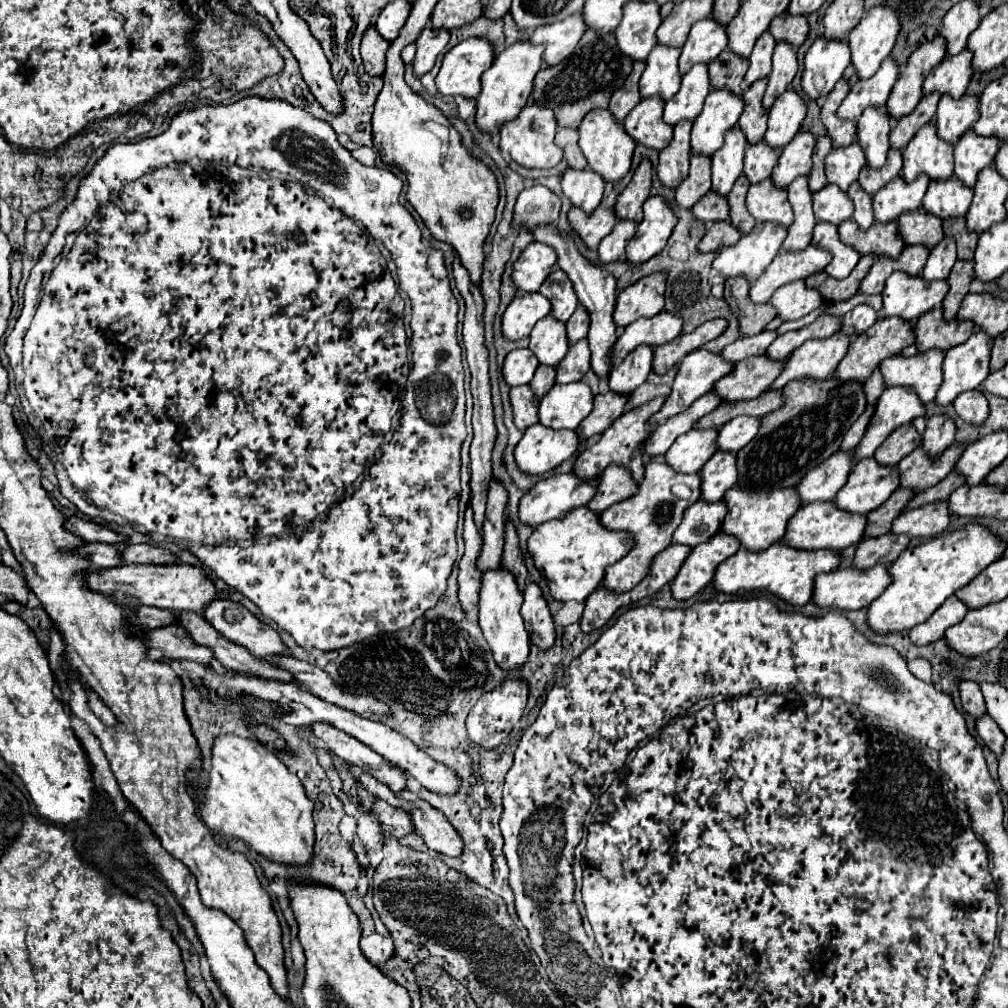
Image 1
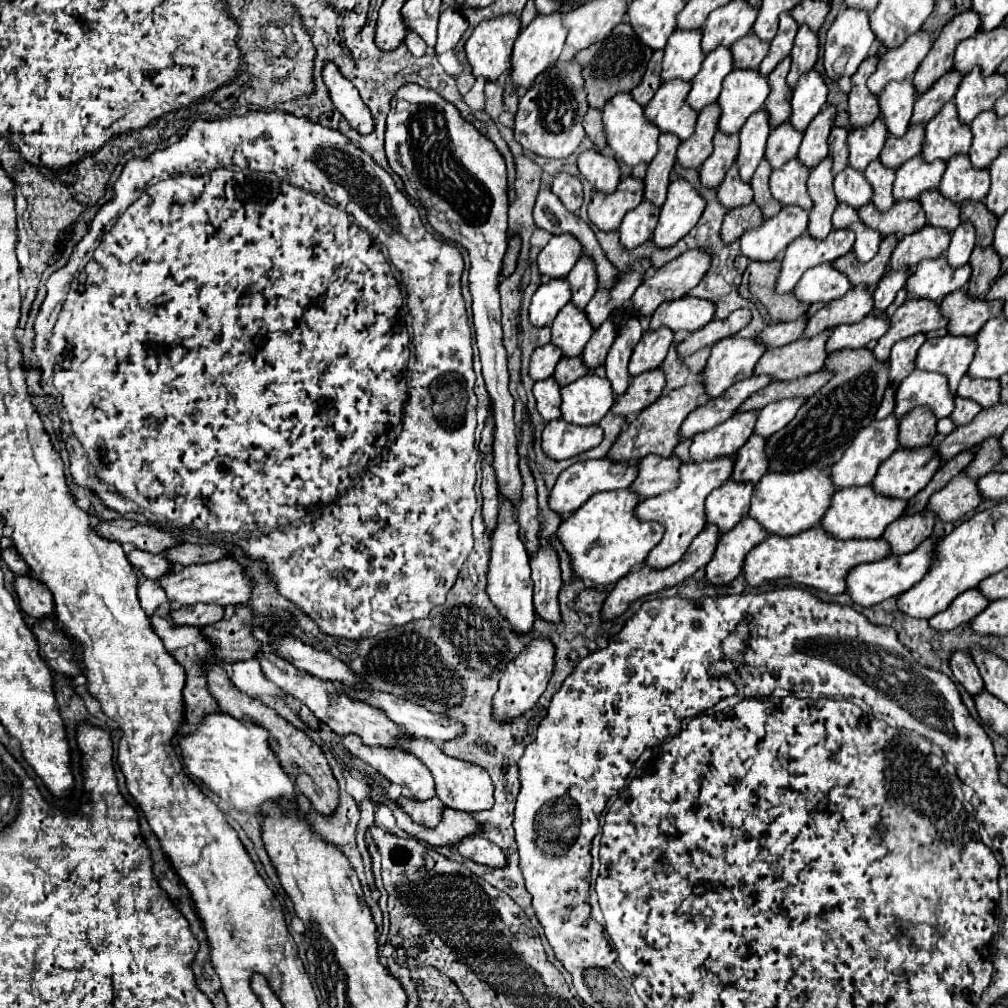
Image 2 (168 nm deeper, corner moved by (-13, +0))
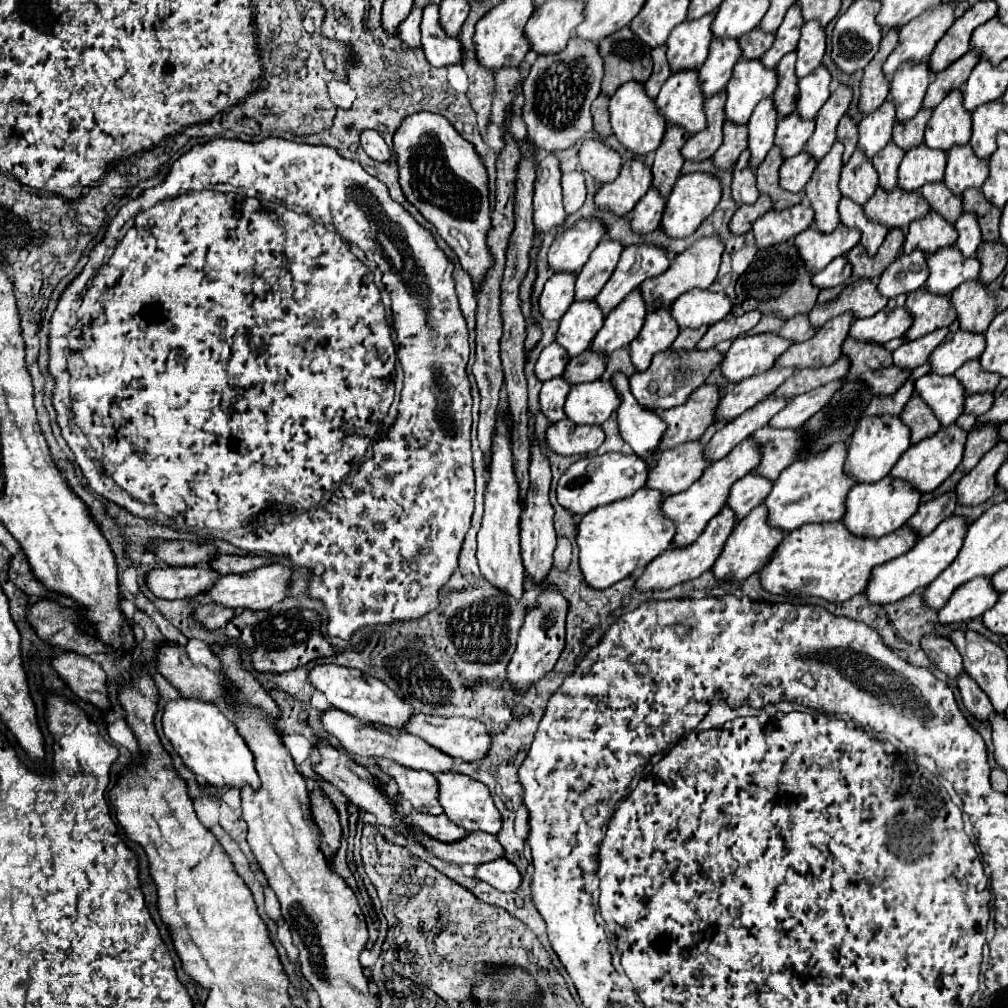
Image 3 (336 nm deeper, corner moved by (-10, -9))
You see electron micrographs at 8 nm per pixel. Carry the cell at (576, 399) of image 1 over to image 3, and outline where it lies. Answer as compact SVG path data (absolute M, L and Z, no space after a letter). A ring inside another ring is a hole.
M610 382L576 384L566 398L566 416L576 424L602 424L618 410L618 404L620 396Z

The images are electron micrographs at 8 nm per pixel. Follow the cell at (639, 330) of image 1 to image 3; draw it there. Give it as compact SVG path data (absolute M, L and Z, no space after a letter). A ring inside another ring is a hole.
M690 290L682 294L670 310L680 328L698 328L726 318L732 312L732 302L722 292Z

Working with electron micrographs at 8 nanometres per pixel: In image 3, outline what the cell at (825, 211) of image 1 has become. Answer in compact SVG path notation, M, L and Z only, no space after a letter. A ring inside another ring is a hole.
M856 150L842 168L840 176L842 196L854 200L856 204L864 204L874 196L876 188L878 188L878 172L874 172L870 158L862 156L862 150Z

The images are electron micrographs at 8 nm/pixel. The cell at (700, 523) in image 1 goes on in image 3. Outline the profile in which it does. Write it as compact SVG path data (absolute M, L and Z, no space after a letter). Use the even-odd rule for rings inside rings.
M750 472L742 480L738 480L728 496L728 506L736 512L736 520L742 520L746 512L750 512L754 506L764 502L772 486L774 480L766 480L756 472Z

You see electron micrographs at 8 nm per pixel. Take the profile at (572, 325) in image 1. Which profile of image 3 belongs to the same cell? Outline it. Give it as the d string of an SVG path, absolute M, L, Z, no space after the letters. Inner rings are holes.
M638 244L624 248L614 274L602 288L596 302L600 304L602 312L608 314L646 278L666 272L668 266L670 258L666 256L666 248L658 248L656 244Z

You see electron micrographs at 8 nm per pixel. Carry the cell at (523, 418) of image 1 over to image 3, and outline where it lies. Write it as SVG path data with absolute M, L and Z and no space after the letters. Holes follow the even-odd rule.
M562 376L544 382L542 392L540 392L540 408L550 422L558 422L566 416L564 414L564 400L566 400L570 388L572 386Z

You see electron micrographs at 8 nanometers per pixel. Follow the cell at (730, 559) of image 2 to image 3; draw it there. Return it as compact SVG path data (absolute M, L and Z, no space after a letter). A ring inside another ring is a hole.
M758 504L758 508L754 508L746 518L736 524L734 532L730 534L722 554L718 556L712 568L716 578L730 578L732 574L732 580L746 580L750 574L760 572L772 560L778 544L784 540L784 534L780 528L770 528L770 524L766 524L766 516L766 504Z

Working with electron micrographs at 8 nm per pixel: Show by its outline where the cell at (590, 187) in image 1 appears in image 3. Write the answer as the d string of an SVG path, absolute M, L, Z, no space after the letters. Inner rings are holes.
M584 140L580 146L580 166L600 184L618 178L622 156L602 140Z

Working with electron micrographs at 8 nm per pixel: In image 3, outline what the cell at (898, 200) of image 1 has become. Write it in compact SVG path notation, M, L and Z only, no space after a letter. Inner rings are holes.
M918 144L918 148L910 148L906 152L900 174L898 174L898 186L908 192L920 190L928 182L940 182L944 178L944 166L946 166L946 152L926 148L926 144Z

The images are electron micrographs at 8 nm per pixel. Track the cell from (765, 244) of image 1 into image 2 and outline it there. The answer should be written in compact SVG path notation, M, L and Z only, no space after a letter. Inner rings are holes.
M783 207L775 217L763 221L759 229L741 235L741 253L749 261L761 263L779 259L787 245L807 231L807 217L807 211L801 207Z

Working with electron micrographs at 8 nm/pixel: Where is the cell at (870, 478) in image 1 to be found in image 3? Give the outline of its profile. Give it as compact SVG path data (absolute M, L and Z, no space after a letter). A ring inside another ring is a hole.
M956 424L940 426L940 430L934 436L920 440L918 444L912 444L906 450L902 454L902 458L896 462L896 466L892 468L890 476L896 476L896 478L902 476L902 480L910 482L920 492L934 492L962 462L964 444L966 444L966 432L960 426L956 426Z

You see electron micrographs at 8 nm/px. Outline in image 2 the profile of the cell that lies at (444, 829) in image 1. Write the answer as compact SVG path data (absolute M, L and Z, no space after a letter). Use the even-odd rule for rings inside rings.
M467 835L465 839L461 839L461 843L457 843L455 847L463 857L473 859L479 865L487 865L487 867L503 867L505 865L505 855L503 851L487 841L481 835Z

